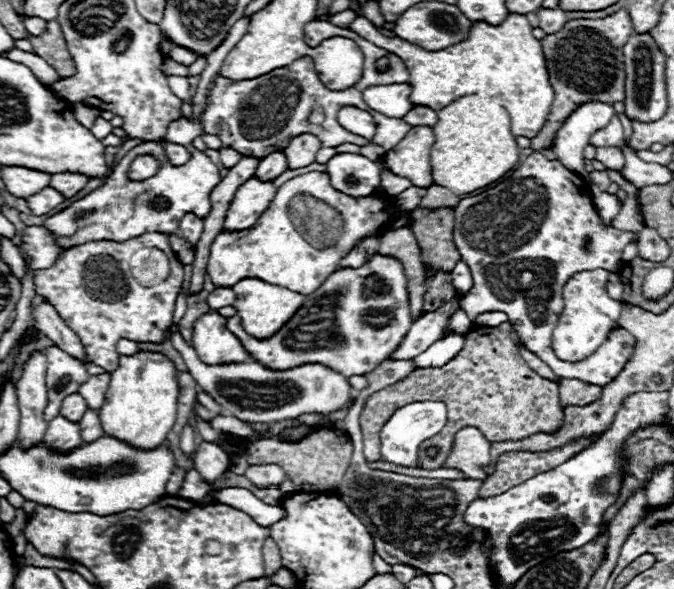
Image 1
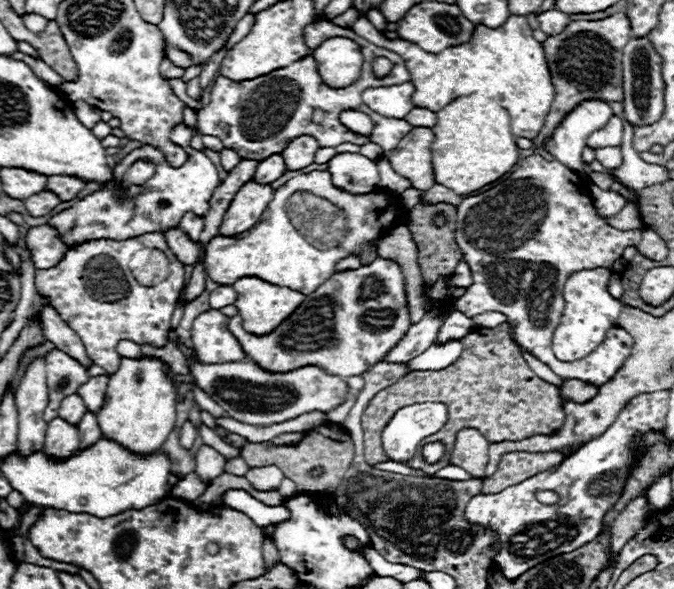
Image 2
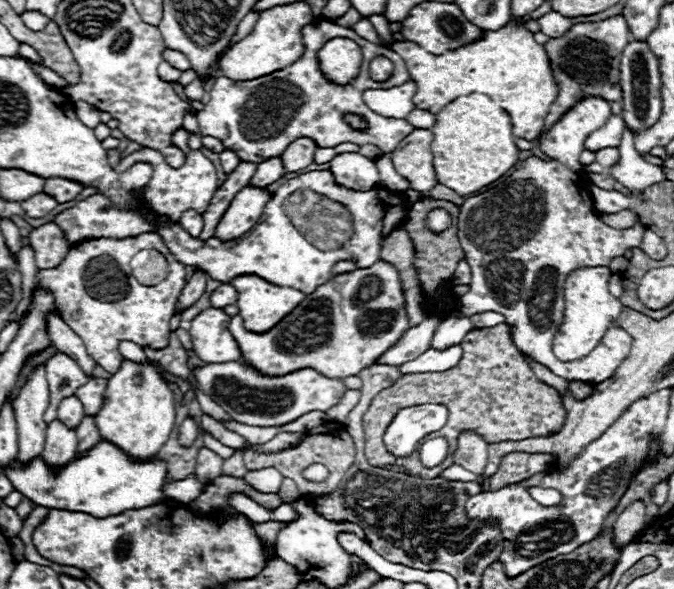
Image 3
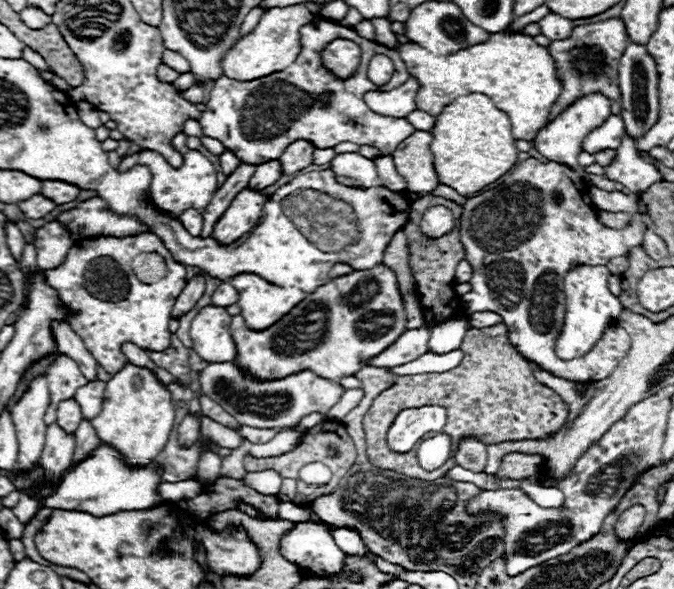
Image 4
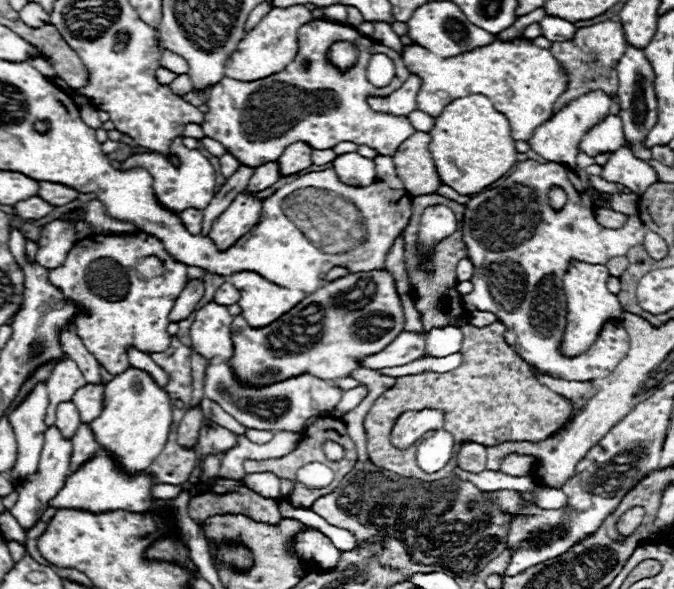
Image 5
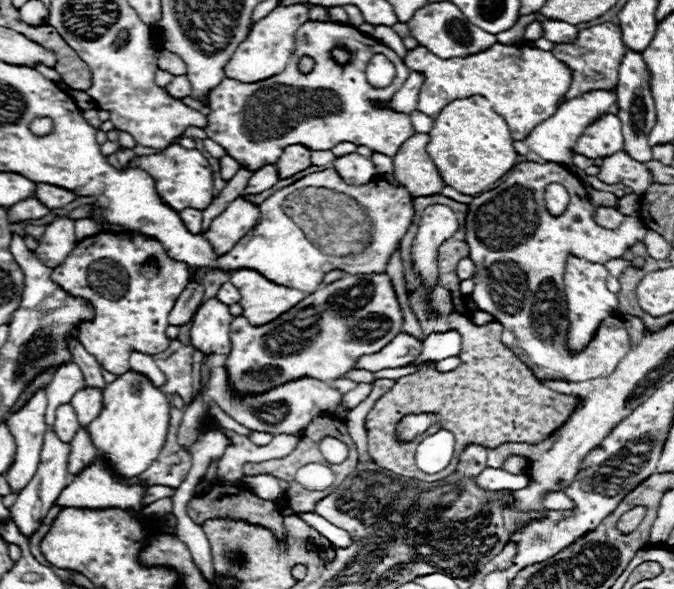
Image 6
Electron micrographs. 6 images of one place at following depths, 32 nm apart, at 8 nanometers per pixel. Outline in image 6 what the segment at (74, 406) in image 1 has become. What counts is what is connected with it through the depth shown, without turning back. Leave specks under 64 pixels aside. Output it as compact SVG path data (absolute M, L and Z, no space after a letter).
M62 404L56 410L56 422L52 424L52 428L56 428L56 434L64 442L70 442L74 438L74 434L80 428L80 422L78 422L78 416L76 416L76 410L72 408L72 404Z

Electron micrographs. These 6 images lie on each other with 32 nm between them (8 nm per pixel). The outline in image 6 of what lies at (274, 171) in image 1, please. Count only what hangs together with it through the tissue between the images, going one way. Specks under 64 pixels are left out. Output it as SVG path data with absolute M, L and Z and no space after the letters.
M266 164L260 170L256 170L248 182L246 194L258 194L262 190L272 188L278 182L278 168L276 164Z

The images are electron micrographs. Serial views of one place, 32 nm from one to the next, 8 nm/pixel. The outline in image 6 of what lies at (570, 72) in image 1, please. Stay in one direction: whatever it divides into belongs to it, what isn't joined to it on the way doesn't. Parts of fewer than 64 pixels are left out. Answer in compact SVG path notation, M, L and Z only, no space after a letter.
M604 22L604 24L596 24L592 28L584 28L578 32L576 42L568 44L554 44L552 54L570 68L572 72L572 84L568 88L568 92L564 94L564 100L572 100L576 96L582 96L586 92L592 90L616 90L618 86L618 66L620 60L626 52L626 46L622 42L622 32L620 26L614 22Z

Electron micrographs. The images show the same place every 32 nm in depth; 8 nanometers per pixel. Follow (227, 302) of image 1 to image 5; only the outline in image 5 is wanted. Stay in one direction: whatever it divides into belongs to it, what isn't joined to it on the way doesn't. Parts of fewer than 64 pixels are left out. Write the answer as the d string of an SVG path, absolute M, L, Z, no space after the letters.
M224 282L216 294L214 294L214 302L216 304L222 304L222 306L230 306L230 304L236 304L240 298L240 292L230 284L230 282Z

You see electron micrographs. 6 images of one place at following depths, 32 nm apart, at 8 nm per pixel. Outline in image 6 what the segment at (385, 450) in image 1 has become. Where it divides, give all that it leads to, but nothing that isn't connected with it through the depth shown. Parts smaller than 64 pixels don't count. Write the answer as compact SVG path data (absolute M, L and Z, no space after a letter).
M406 414L396 426L396 436L402 442L412 442L416 436L434 426L440 418L436 414Z

